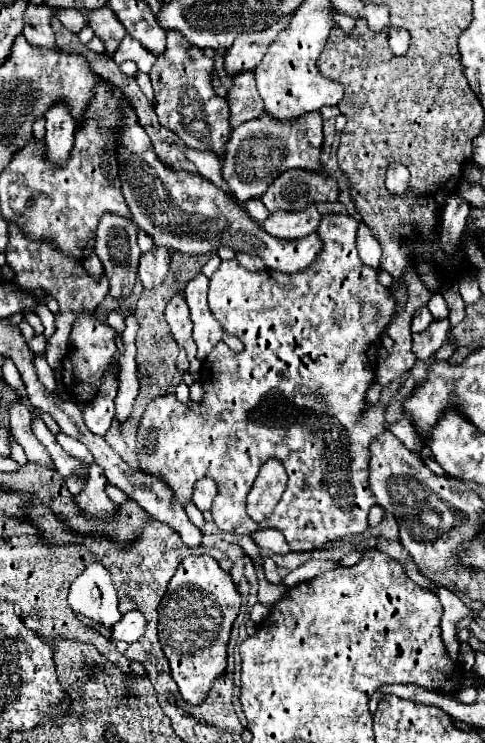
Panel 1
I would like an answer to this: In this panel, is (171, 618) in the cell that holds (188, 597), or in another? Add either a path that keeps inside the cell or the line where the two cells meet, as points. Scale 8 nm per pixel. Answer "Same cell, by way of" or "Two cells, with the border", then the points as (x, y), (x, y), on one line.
Same cell, by way of (185, 612)

